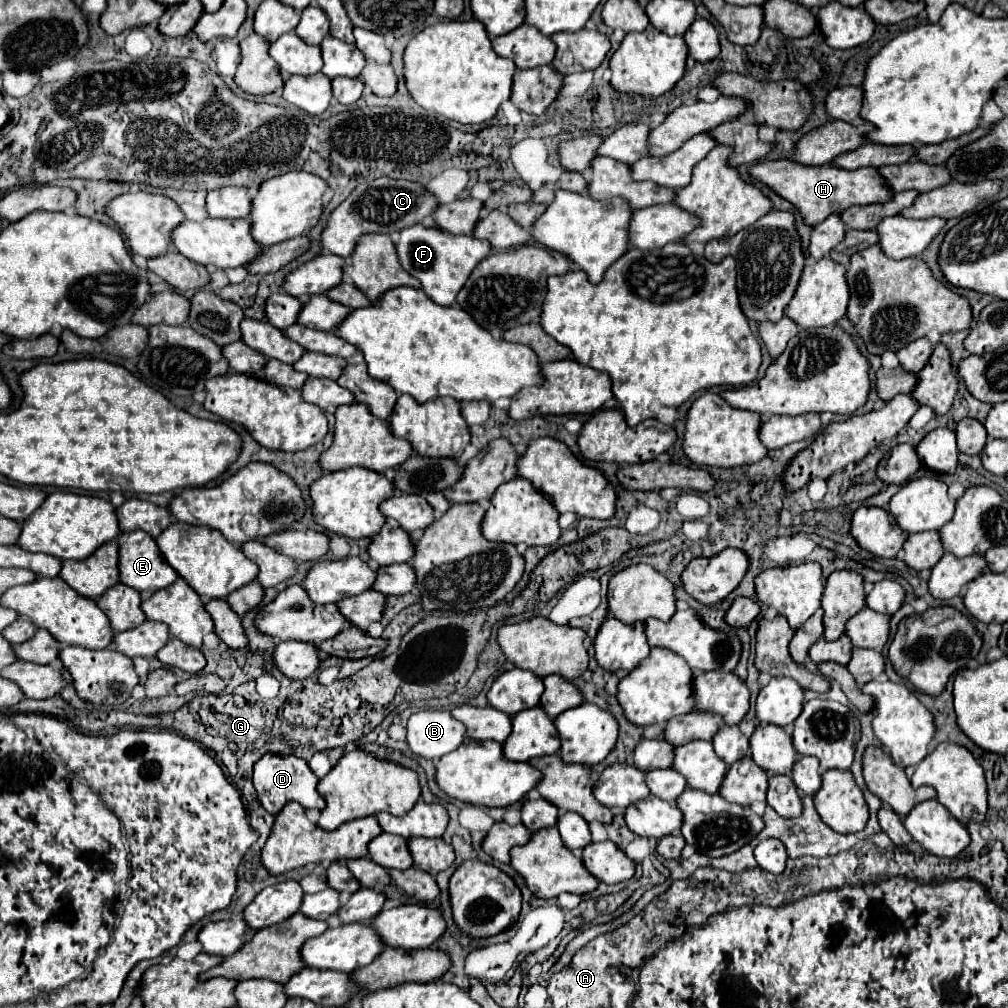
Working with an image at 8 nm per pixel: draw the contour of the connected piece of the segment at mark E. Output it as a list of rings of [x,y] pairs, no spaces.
[[[131,531],[131,533],[121,533],[117,539],[119,543],[119,571],[121,571],[121,583],[137,589],[139,593],[155,593],[159,589],[169,587],[175,583],[179,573],[163,559],[157,541],[147,535],[145,531]]]

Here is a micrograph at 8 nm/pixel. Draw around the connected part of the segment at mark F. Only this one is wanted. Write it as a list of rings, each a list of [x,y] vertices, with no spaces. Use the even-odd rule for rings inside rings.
[[[411,225],[401,231],[397,253],[403,269],[421,281],[421,287],[431,301],[437,305],[453,305],[471,271],[491,253],[491,245],[473,235],[451,235],[447,231],[437,231],[437,227]]]

